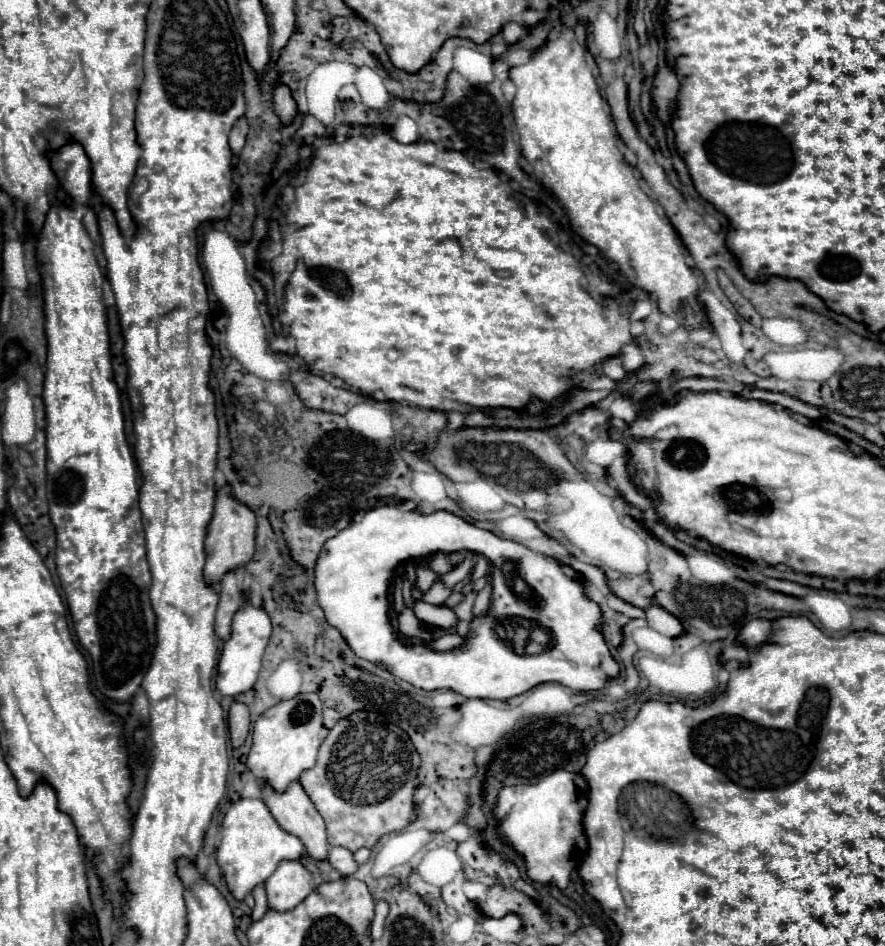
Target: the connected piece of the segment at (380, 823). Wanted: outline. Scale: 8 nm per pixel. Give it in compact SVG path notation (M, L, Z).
M362 710L342 718L334 728L330 728L328 736L320 746L316 766L302 772L300 784L304 786L306 794L326 822L328 844L356 852L362 846L374 848L384 834L398 832L416 820L414 790L418 768L420 754L416 752L410 736L406 736L406 732L396 724L388 722L380 712Z

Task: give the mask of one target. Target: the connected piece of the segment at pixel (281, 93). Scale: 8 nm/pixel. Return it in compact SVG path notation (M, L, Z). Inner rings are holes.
M278 84L278 88L274 88L272 108L284 126L292 124L292 120L296 118L298 106L296 106L296 100L290 96L290 88L286 88L286 84Z

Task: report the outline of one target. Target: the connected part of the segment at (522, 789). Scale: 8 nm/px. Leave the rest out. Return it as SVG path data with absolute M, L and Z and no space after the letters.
M558 770L544 776L534 786L510 786L508 790L502 790L496 806L496 818L500 820L502 836L524 856L528 876L534 882L556 884L560 890L564 890L572 872L588 852L588 838L582 826L586 808L588 782L584 776Z

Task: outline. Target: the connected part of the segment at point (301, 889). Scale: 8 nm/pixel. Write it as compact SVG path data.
M286 860L286 864L278 864L278 872L266 880L266 894L268 894L268 908L274 910L292 910L312 892L312 874L302 866L300 860Z

